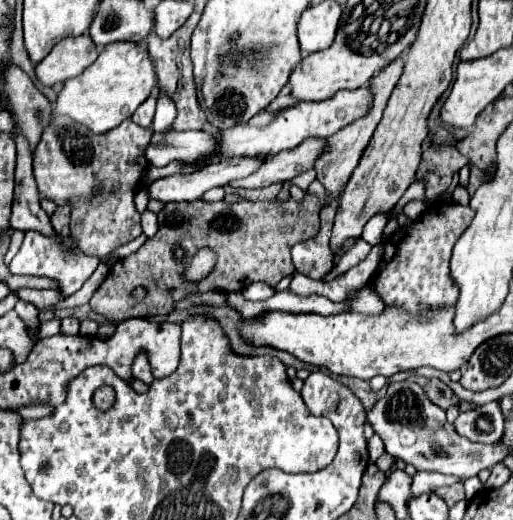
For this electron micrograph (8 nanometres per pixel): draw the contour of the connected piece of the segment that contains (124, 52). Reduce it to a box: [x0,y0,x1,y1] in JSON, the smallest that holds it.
[52,42,158,134]

